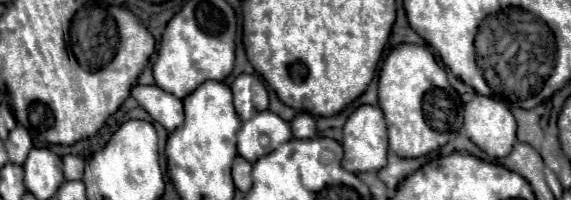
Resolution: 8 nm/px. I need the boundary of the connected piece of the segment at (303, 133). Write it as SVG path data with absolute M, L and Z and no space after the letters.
M298 113L290 125L292 125L292 133L296 139L312 139L318 135L316 119L308 113Z

